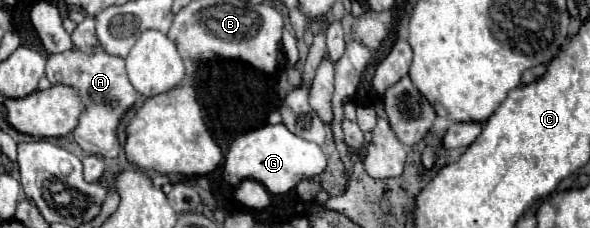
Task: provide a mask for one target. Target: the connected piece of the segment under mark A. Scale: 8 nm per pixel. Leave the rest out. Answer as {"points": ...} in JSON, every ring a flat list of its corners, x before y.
{"points":[[101,46,95,48,93,56,87,56,83,52,61,52,61,54,51,54,47,58,47,68,45,76,49,78,51,84,67,84,79,90,81,100,85,102,85,112,79,118,77,128,73,130,75,142,89,154,97,154,103,158,115,158,121,150,117,142,117,124,121,116,135,104,137,92,127,80,125,74,125,60,117,56,109,56]]}

